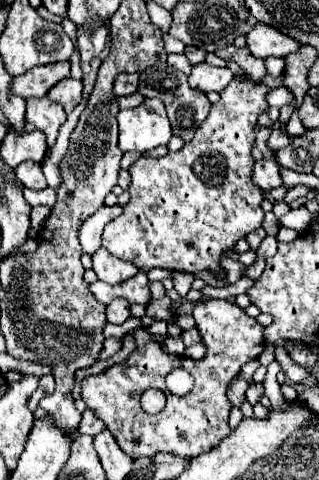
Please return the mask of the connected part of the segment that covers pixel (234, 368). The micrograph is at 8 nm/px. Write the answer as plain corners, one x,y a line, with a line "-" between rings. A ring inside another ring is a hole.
226,299
198,301
192,315
208,347
204,359
194,361
184,355
168,355
150,333
138,327
130,333
136,339
136,349
122,363
82,379
82,399
86,407
92,407
96,417
106,423
120,449
132,459
152,457
158,451
196,457
214,449
230,433
228,413
232,405
226,397
226,387
240,373
244,363
258,359
264,351
264,327
-
176,367
184,367
194,377
194,389
182,397
170,395
164,385
164,377
-
148,387
162,389
168,397
166,407
156,415
148,415
140,409
140,395

